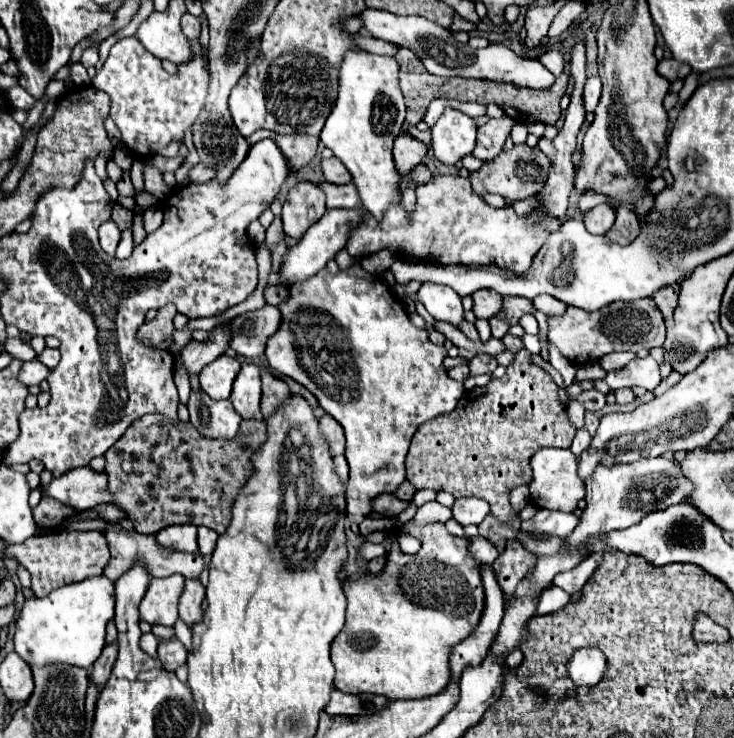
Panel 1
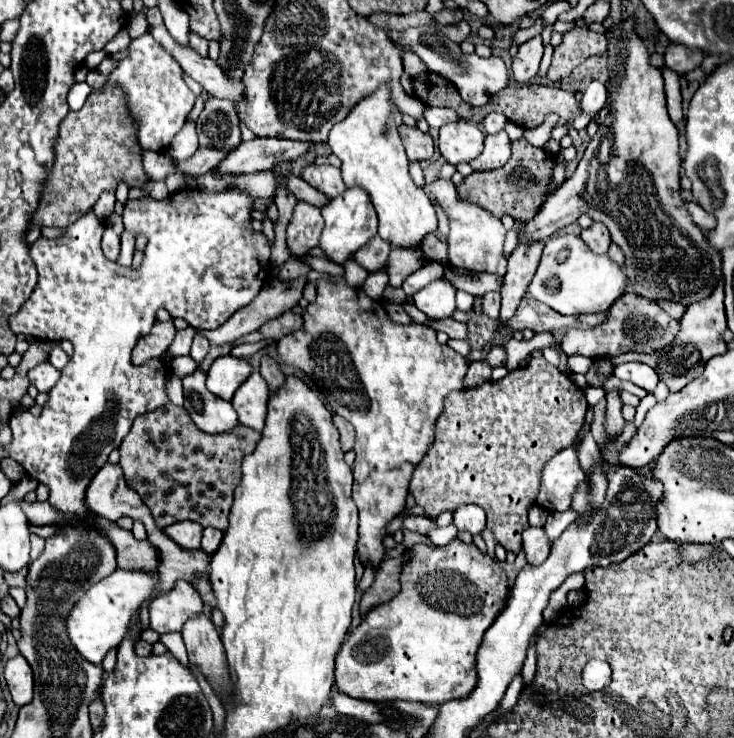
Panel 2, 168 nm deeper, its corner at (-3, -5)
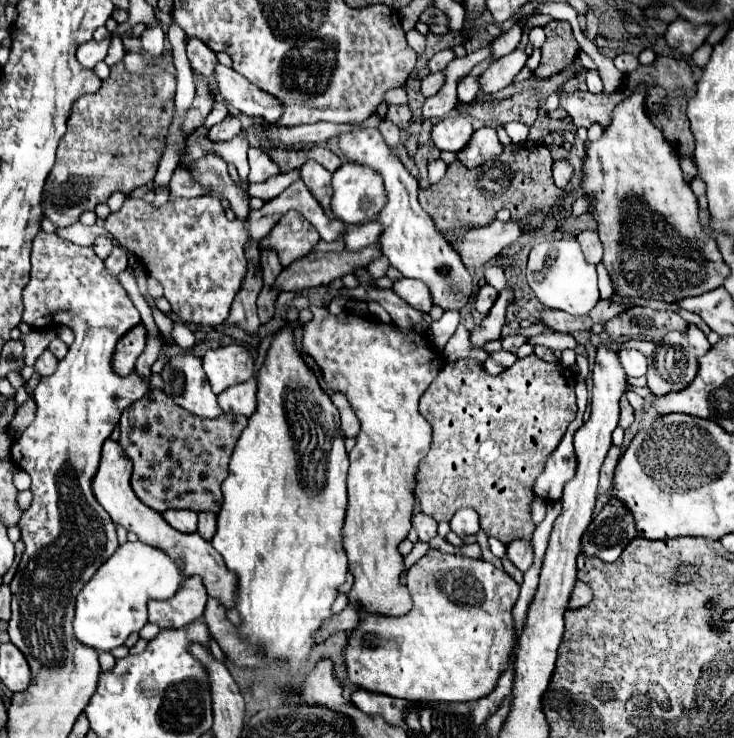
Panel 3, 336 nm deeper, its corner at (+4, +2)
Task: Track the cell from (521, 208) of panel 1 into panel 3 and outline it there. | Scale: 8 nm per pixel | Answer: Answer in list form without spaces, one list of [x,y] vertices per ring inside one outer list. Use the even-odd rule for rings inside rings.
[[[498,266],[486,268],[485,278],[487,284],[493,286],[498,292],[507,287],[507,280],[504,271]]]

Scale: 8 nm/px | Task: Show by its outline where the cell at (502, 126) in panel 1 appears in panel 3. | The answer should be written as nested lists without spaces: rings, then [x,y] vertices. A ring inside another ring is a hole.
[[[480,127],[478,131],[474,131],[468,145],[458,153],[458,159],[466,167],[478,167],[486,161],[496,159],[500,153],[502,153],[502,143],[496,131],[490,127]]]

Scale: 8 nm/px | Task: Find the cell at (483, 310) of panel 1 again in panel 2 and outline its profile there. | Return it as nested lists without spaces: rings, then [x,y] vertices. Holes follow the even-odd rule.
[[[487,292],[483,296],[483,312],[491,318],[499,316],[499,306],[501,306],[501,294],[499,292]]]

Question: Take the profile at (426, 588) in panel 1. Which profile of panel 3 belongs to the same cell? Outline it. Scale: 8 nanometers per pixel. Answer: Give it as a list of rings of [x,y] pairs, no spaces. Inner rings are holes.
[[[430,549],[408,571],[406,587],[412,595],[412,609],[408,613],[398,615],[398,617],[390,617],[390,615],[382,615],[382,613],[366,613],[364,619],[358,623],[358,627],[348,637],[346,647],[344,647],[348,681],[366,689],[366,691],[386,693],[390,697],[402,697],[402,699],[410,699],[410,701],[470,701],[470,699],[478,699],[478,697],[484,697],[486,693],[490,693],[494,689],[500,673],[506,669],[506,661],[508,661],[508,655],[512,651],[512,641],[514,641],[512,607],[518,601],[520,585],[506,571],[496,569],[492,563],[488,563],[484,559],[470,559],[470,557],[464,557],[464,555],[448,555],[448,553]]]

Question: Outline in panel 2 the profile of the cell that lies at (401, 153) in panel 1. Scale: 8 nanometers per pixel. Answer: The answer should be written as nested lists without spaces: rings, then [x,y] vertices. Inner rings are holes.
[[[399,126],[399,134],[409,160],[429,160],[433,156],[433,138],[421,132],[417,126]]]

